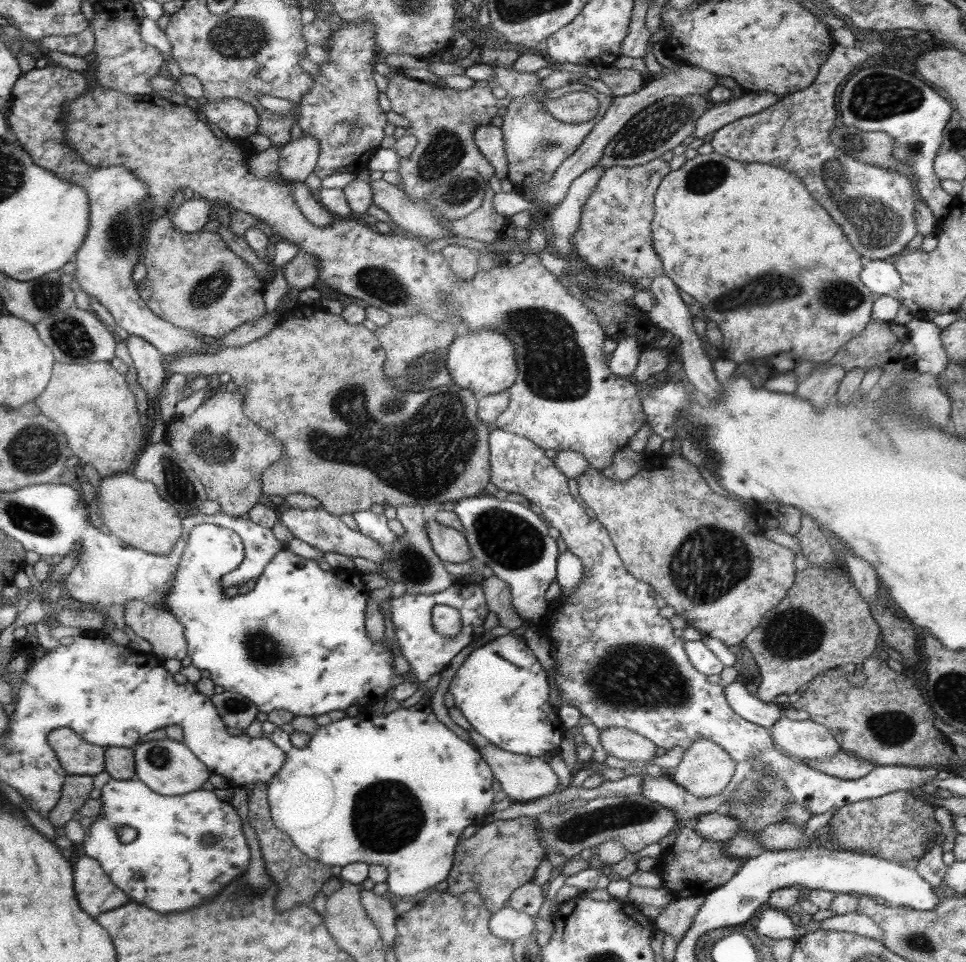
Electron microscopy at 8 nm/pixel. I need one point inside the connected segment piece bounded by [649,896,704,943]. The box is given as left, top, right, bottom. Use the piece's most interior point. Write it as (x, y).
(675, 920)

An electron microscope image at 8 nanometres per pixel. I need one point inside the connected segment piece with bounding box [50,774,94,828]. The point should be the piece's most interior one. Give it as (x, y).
(76, 790)

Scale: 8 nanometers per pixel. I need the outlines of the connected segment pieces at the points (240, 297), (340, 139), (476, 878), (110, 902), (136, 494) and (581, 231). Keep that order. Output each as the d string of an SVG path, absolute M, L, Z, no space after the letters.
M170 216L160 217L150 222L146 231L142 262L147 274L136 284L140 297L152 313L176 327L220 339L265 314L262 295L266 282L224 244L218 233L180 231L171 224Z
M370 19L362 23L348 23L330 34L326 42L328 62L318 64L320 73L312 75L314 86L302 96L298 104L290 99L280 99L263 94L258 90L255 98L261 104L264 113L282 116L294 113L303 136L312 136L320 143L316 176L325 176L337 172L347 172L363 165L367 155L380 147L385 137L384 126L387 123L386 112L378 104L378 87L372 77L372 60L377 51L374 42L374 23Z
M534 816L498 820L480 828L468 840L460 842L447 877L447 891L455 895L476 891L482 895L485 907L493 913L506 907L512 892L523 884L532 883L538 864L547 858L538 831L539 824Z
M88 855L79 857L74 866L73 878L76 898L90 916L98 916L100 912L118 908L130 900L110 882L100 863Z
M130 471L102 478L98 491L98 512L104 529L122 542L150 554L168 555L182 533L179 512L166 502L152 482L135 478Z
M661 157L636 166L616 165L604 169L592 194L582 206L580 226L572 238L582 264L633 281L664 275L660 258L652 248L651 224L656 190L670 171L669 162Z

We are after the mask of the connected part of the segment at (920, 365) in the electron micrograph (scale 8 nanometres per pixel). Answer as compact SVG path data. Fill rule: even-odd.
M912 318L905 329L907 341L912 343L916 350L908 360L916 374L927 373L939 376L941 366L947 366L947 352L941 342L942 330L927 318Z

